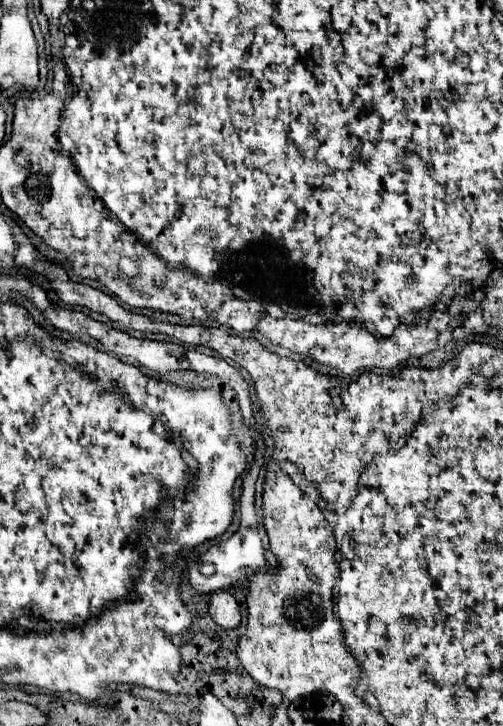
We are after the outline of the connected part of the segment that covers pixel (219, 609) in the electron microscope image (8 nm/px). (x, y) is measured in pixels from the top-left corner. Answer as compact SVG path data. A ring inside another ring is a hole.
M213 593L211 601L209 601L209 615L213 617L213 621L225 629L233 629L239 627L241 623L241 613L239 613L239 605L235 601L235 597L231 593Z

